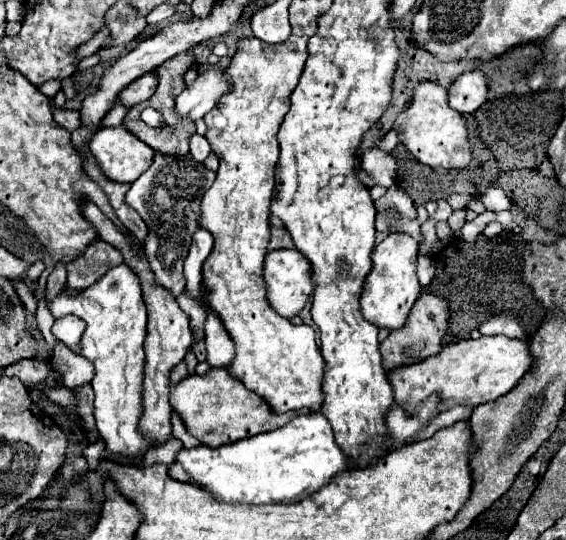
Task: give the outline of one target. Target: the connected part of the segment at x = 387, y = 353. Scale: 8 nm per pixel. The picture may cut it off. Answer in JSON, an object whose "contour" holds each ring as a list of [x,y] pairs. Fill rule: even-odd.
{"contour":[[[423,294],[415,306],[411,308],[405,324],[397,330],[391,330],[389,336],[381,342],[379,350],[383,356],[383,368],[385,372],[393,372],[399,366],[411,366],[417,364],[441,350],[441,338],[447,330],[447,302],[439,296]]]}

